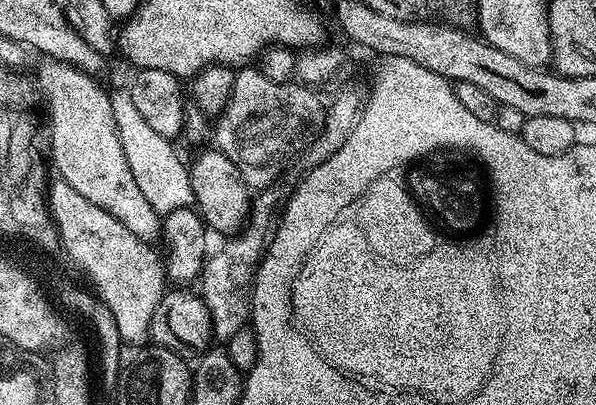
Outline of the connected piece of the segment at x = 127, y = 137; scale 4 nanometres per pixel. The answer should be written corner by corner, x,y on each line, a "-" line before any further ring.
113,91
111,97
118,138
122,138
122,150
126,150
126,162
130,162
130,174
134,174
134,182
138,182
138,190
142,190
146,202
150,202
150,206
161,214
191,205
192,177
187,167
176,168
173,141
150,130
150,122
146,122
142,114
138,114
138,106
134,106
131,91

